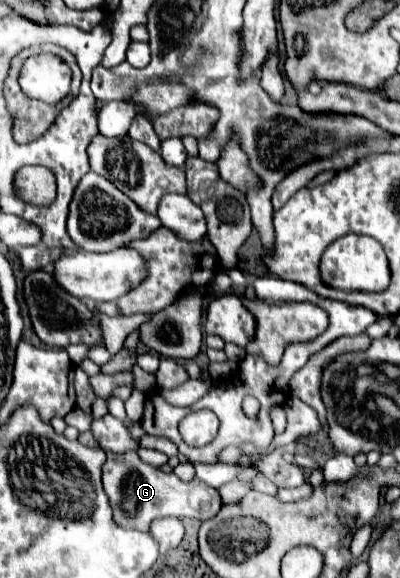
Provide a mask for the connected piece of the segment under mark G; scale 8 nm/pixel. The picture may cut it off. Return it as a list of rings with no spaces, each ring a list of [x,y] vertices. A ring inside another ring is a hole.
[[[136,450],[125,452],[125,454],[107,452],[107,460],[103,466],[103,488],[113,508],[113,520],[119,526],[141,530],[141,532],[147,532],[149,524],[155,518],[165,518],[165,516],[209,520],[219,512],[223,504],[221,494],[215,488],[209,488],[199,478],[191,482],[183,482],[175,474],[165,474],[159,468],[153,468],[141,462]],[[113,470],[115,470],[115,476],[113,476]]]

